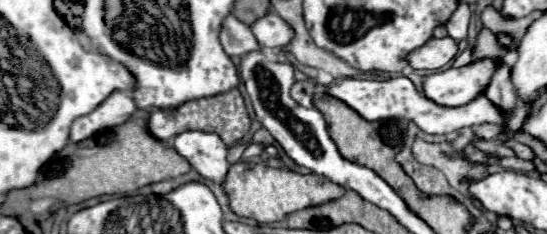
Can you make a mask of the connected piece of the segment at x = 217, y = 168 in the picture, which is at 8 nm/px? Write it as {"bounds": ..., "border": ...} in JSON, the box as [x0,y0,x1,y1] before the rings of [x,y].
{"bounds":[171,131,229,185],"border":[[[185,131],[177,135],[171,145],[183,155],[193,169],[203,177],[217,185],[223,185],[225,175],[229,171],[227,163],[227,145],[215,133],[201,131]]]}

